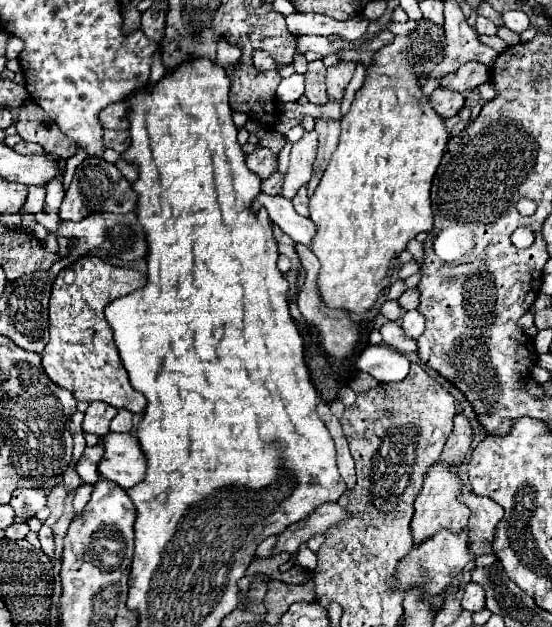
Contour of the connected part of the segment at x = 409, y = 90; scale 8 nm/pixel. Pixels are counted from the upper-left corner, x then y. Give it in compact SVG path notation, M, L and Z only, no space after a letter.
M426 18L416 24L418 30L406 36L396 36L374 54L362 88L354 94L348 114L340 120L342 134L338 148L310 198L310 218L318 226L310 248L322 264L318 288L322 300L330 308L344 308L358 314L370 310L382 292L382 278L386 276L388 264L418 232L432 230L430 184L450 136L442 116L438 116L430 104L430 96L422 96L418 76L424 76L430 60L440 60L444 56L446 32L442 24L430 24Z

